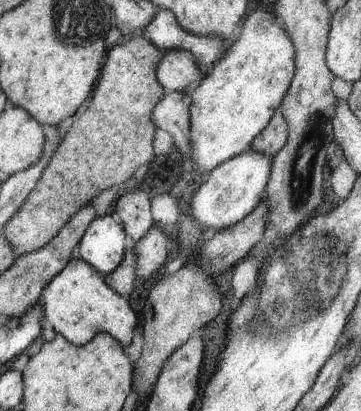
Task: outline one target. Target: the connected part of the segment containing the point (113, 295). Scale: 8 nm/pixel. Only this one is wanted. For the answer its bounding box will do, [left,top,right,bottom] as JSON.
[40,255,138,346]

